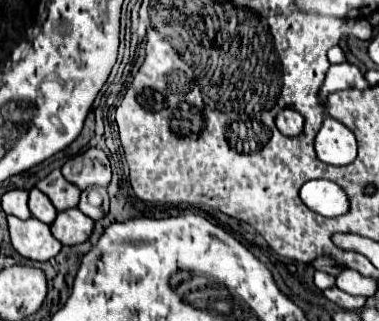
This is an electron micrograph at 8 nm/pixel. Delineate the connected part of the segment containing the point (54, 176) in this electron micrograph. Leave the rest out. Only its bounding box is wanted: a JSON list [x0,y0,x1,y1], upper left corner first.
[36,169,80,211]

